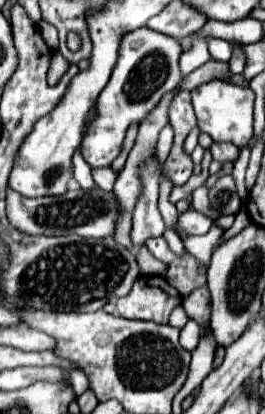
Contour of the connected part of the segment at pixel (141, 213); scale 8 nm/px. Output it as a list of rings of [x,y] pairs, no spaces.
[[[152,157],[150,163],[142,167],[142,193],[132,213],[130,239],[134,243],[134,249],[140,249],[148,239],[160,237],[166,231],[166,225],[158,211],[158,179],[160,173],[156,171],[156,159]]]

